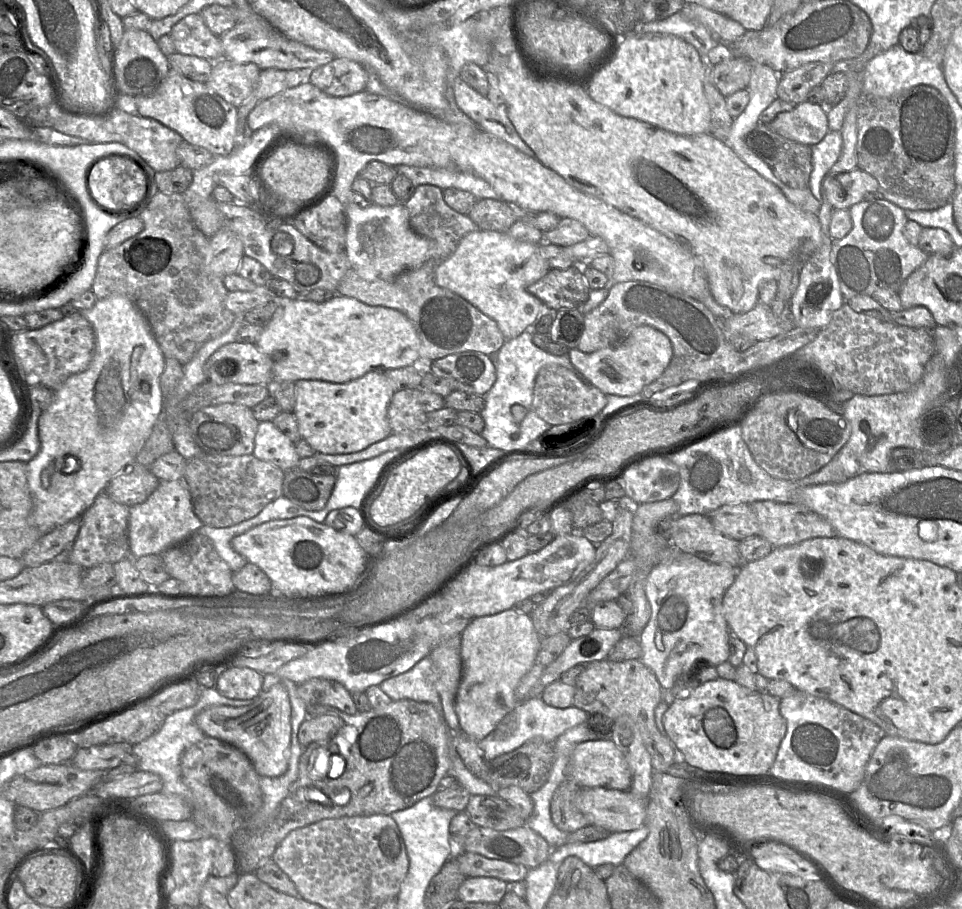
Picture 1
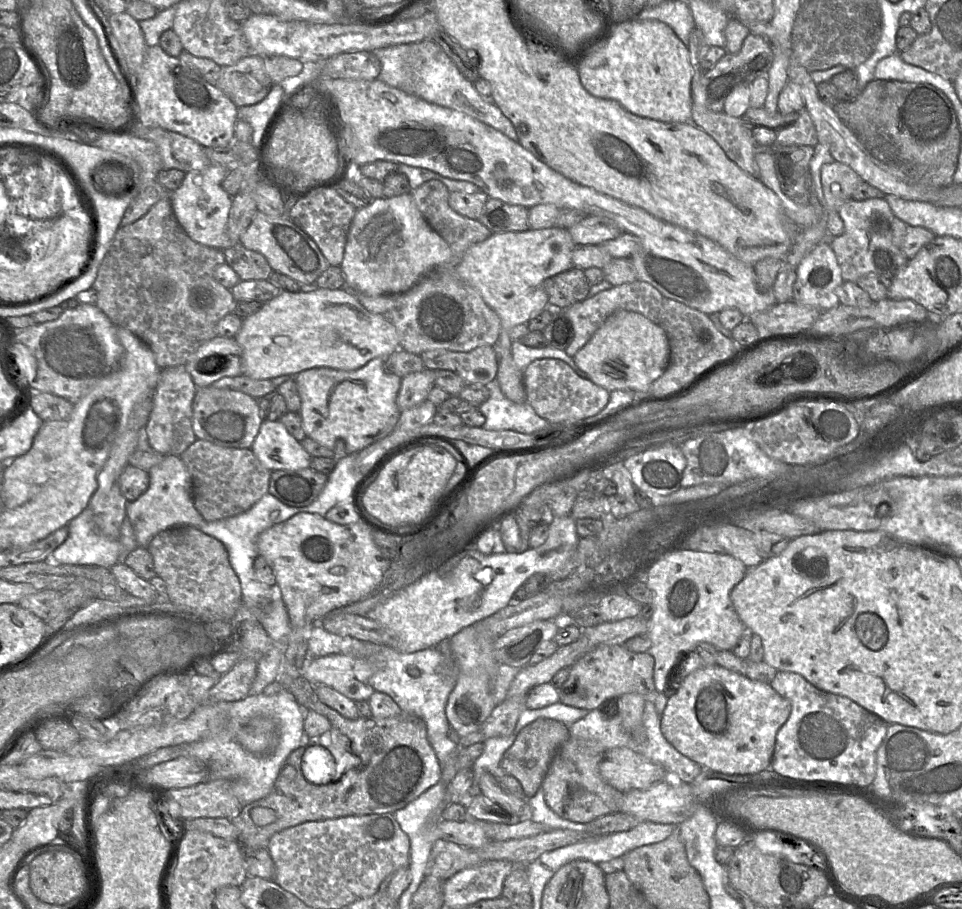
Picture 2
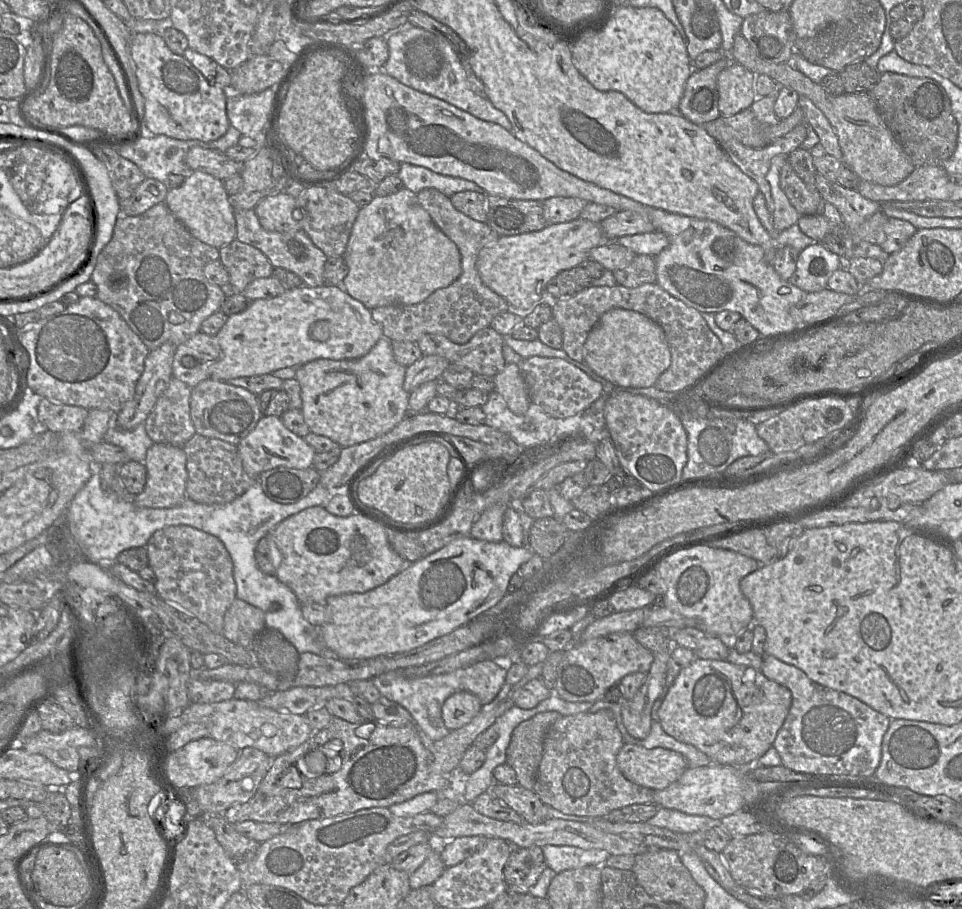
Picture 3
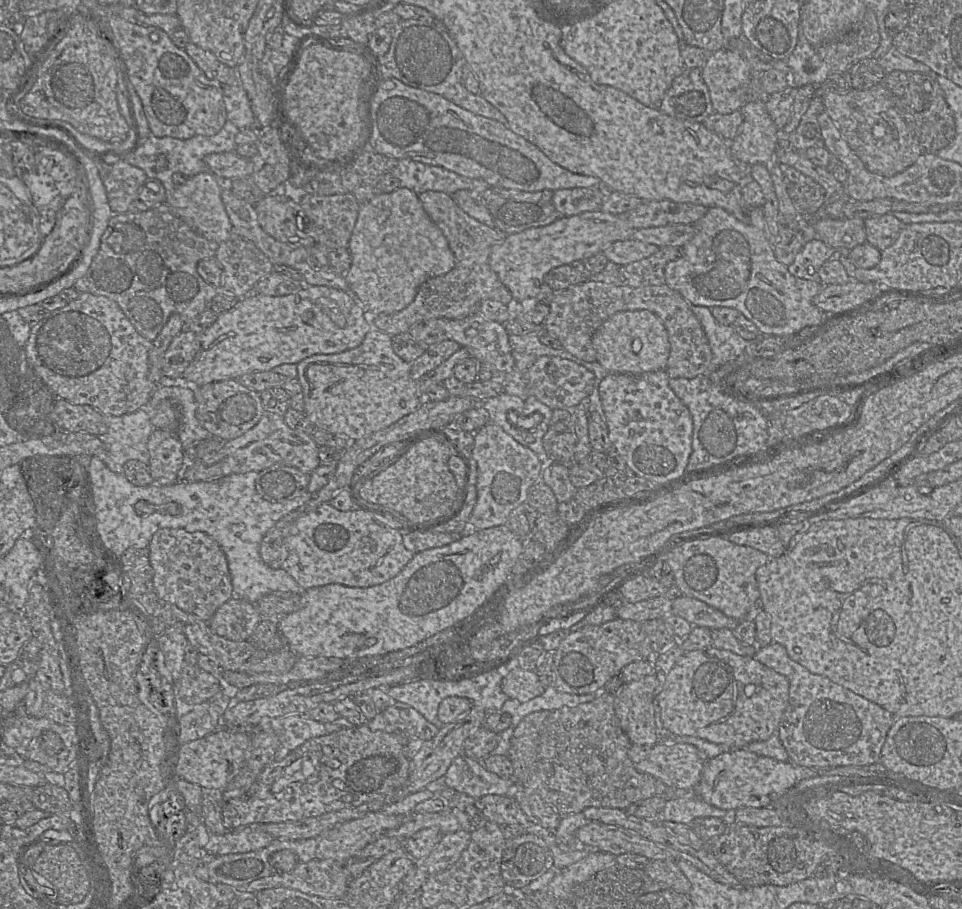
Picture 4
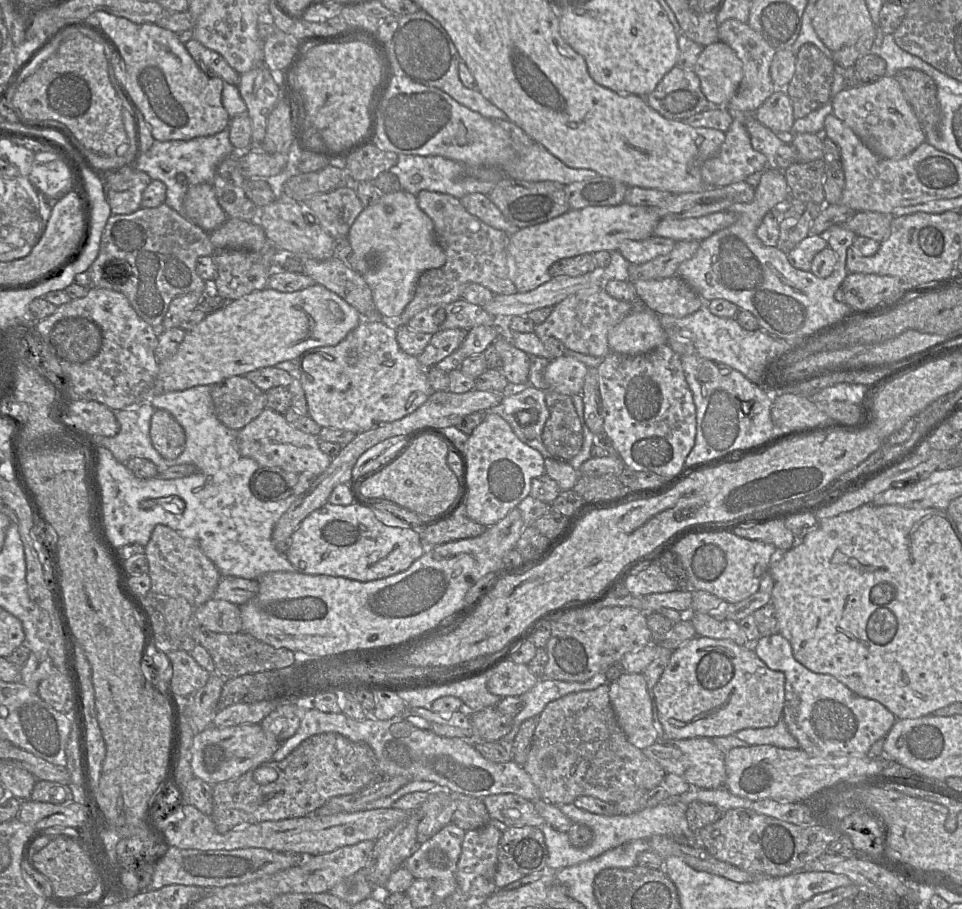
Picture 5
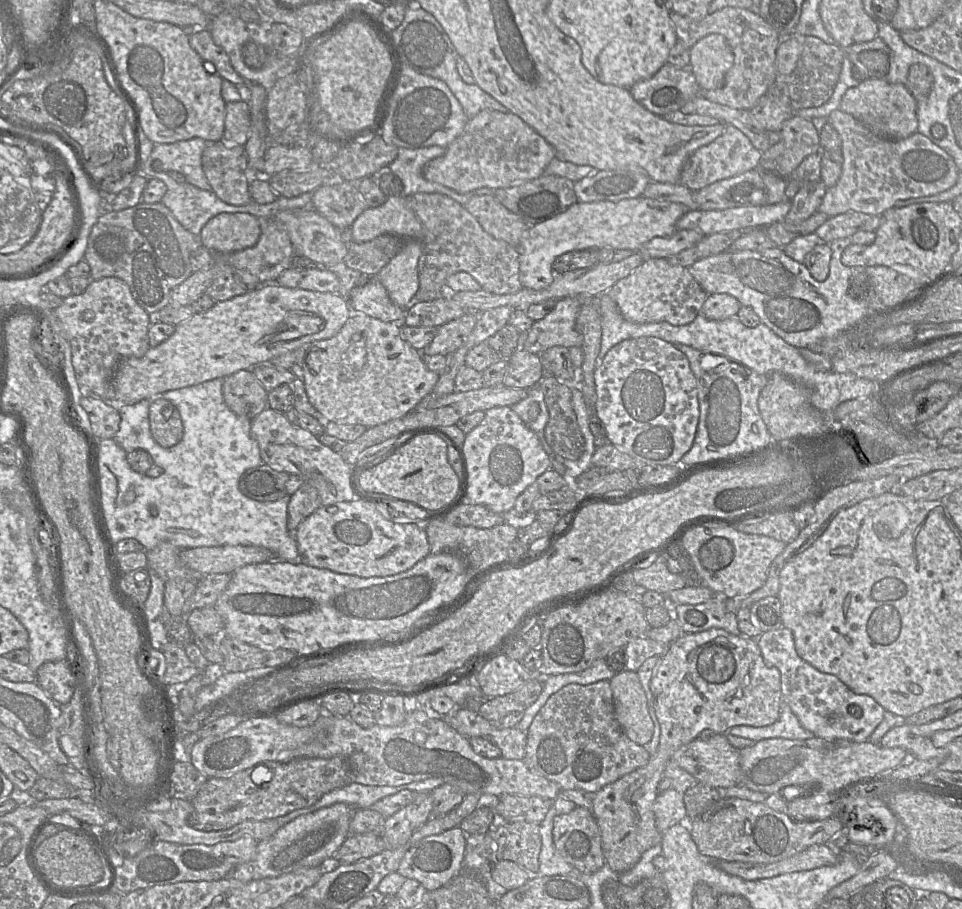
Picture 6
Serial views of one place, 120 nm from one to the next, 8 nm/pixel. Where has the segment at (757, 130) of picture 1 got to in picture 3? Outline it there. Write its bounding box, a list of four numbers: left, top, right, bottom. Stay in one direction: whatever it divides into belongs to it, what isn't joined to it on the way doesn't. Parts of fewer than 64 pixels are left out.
[780,161,823,216]

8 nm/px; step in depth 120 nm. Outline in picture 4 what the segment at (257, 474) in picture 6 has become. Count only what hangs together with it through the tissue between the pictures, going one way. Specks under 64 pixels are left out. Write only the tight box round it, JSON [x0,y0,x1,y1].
[255,464,310,503]

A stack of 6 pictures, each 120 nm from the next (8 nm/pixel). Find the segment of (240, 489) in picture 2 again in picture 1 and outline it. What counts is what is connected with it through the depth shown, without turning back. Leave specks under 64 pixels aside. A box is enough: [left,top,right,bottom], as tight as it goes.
[184,453,283,528]

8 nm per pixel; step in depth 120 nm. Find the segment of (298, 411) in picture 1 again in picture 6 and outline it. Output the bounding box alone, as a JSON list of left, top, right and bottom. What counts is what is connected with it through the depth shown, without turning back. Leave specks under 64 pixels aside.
[296,313,440,428]

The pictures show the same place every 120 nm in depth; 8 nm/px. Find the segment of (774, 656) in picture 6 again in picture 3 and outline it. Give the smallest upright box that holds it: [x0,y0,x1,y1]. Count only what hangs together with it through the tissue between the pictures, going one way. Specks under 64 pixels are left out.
[762,654,891,778]

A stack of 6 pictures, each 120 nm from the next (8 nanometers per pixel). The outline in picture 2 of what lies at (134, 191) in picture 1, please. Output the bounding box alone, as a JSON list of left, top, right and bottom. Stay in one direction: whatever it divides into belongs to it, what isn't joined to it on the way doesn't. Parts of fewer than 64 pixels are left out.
[94,163,134,197]

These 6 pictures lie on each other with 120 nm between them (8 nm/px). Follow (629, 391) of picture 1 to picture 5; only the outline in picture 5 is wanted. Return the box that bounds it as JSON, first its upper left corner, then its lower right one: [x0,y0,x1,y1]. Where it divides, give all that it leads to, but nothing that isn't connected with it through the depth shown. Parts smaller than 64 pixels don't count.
[608,309,666,355]

